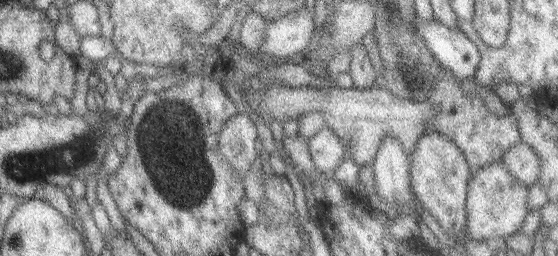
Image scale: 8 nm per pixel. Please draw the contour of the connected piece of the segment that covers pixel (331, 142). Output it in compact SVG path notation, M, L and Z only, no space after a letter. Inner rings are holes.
M324 124L312 138L306 140L306 144L315 169L326 176L331 176L338 163L344 158L343 144Z

